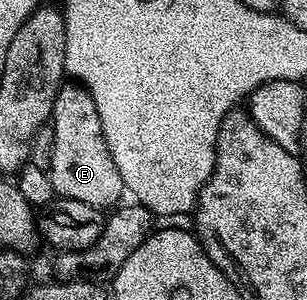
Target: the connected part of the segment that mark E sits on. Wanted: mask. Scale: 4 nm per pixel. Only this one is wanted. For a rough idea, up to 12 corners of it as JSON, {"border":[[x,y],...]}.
{"border":[[60,86],[49,124],[56,195],[101,211],[125,187],[91,93]]}

